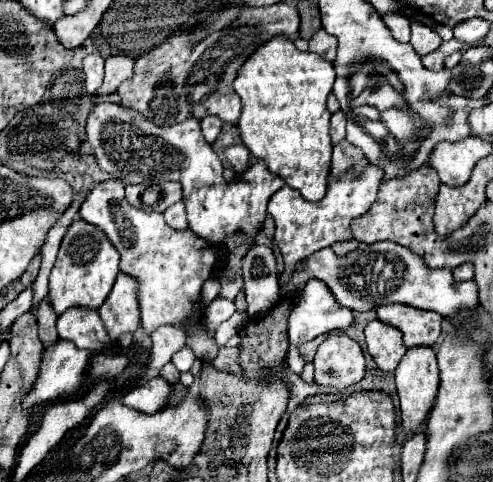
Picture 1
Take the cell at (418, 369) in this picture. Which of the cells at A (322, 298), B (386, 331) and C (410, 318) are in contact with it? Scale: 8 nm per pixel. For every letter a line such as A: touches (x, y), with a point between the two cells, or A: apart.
A: apart
B: touches (401, 360)
C: touches (420, 345)

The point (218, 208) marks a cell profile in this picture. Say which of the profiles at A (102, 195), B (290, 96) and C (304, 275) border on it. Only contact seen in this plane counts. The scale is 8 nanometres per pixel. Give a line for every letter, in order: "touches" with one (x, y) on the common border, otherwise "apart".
A: touches (201, 236)
B: touches (271, 170)
C: apart

